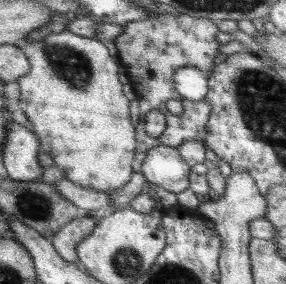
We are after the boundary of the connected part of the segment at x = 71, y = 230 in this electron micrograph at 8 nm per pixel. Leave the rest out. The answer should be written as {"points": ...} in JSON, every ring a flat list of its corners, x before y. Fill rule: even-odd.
{"points":[[82,213,79,218,61,227,50,239,56,252,63,259,78,265,79,257,76,249,87,236,91,235,92,231,96,228,97,222,97,218]]}

